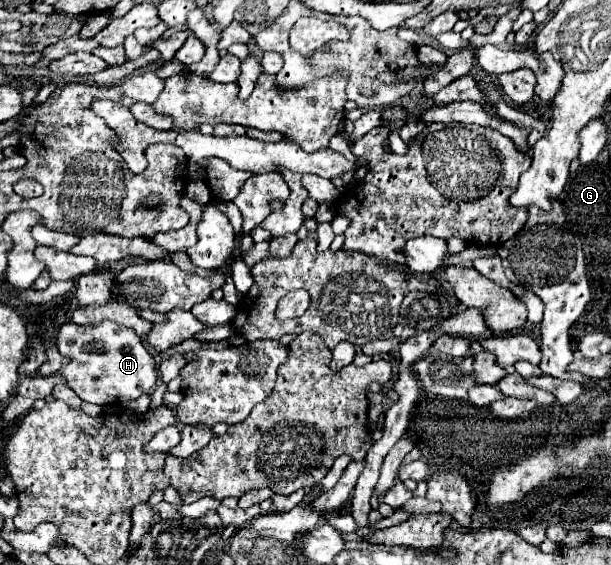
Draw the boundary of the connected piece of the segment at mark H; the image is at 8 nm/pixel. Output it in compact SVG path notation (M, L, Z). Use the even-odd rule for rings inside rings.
M101 322L101 324L63 324L57 336L57 348L69 362L61 368L67 386L91 404L129 402L141 394L151 394L159 380L155 358L145 350L141 338L127 326Z

